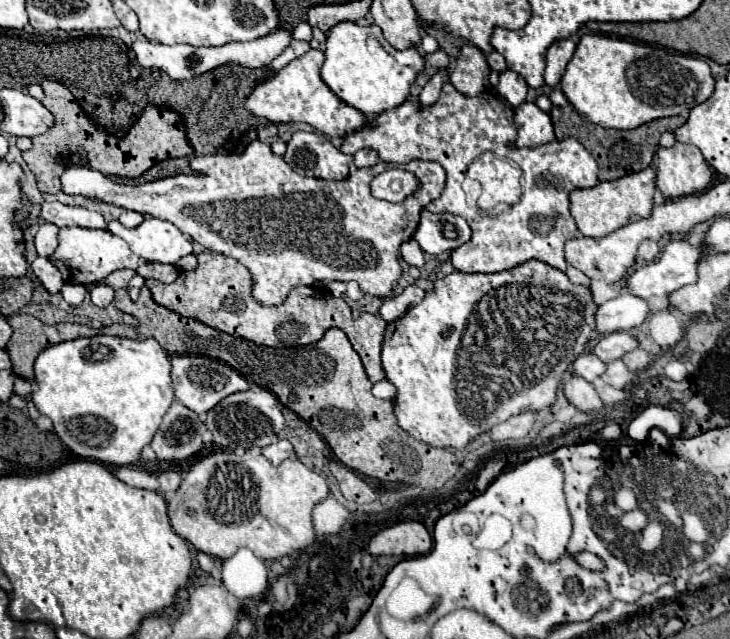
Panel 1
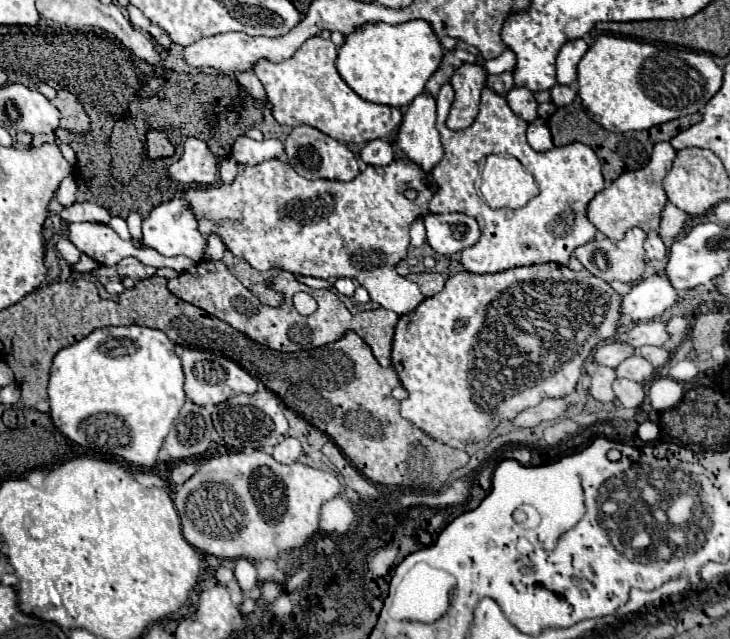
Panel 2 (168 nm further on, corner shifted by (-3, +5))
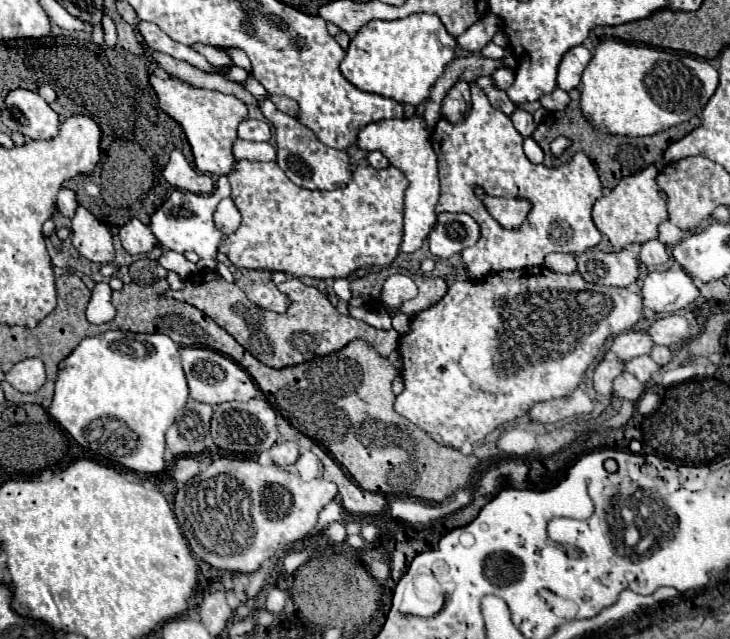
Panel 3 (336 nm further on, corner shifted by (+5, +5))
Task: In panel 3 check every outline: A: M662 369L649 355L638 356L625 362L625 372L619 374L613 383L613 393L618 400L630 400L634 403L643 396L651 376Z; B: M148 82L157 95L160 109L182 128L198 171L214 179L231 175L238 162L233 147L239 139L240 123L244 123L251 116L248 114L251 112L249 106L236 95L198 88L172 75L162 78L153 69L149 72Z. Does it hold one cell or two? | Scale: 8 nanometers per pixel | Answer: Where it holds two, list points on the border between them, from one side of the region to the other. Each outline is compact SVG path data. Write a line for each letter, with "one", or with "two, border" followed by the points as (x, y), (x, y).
A: two, border (625, 371), (632, 373), (646, 386)
B: one

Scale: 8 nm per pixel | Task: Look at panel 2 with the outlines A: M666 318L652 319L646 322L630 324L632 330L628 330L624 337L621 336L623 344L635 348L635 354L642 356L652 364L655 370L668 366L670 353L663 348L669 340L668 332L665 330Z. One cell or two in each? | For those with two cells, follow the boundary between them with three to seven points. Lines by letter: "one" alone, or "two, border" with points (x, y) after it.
A: two, border (662, 347), (645, 344), (635, 349)

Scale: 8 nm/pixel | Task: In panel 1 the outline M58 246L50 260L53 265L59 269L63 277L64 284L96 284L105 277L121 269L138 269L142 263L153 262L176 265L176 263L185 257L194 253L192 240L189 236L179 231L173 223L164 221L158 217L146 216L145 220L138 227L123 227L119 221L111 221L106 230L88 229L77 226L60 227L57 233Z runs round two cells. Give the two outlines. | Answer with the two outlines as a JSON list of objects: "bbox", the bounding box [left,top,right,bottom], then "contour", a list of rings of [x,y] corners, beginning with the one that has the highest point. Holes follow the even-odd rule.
[{"bbox":[107,216,194,265],"contour":[[[146,216],[145,220],[138,227],[132,228],[123,227],[118,220],[114,220],[108,224],[107,229],[113,235],[116,235],[116,237],[121,237],[132,253],[135,253],[135,255],[146,262],[176,265],[181,257],[183,258],[186,255],[194,253],[190,237],[179,231],[173,223],[169,223],[169,221],[164,221],[158,217]]]},{"bbox":[50,226,146,284],"contour":[[[77,226],[60,227],[57,233],[58,246],[50,260],[59,269],[64,284],[96,284],[105,277],[121,269],[138,269],[146,261],[132,253],[121,237],[116,237],[108,229],[88,229]]]}]

